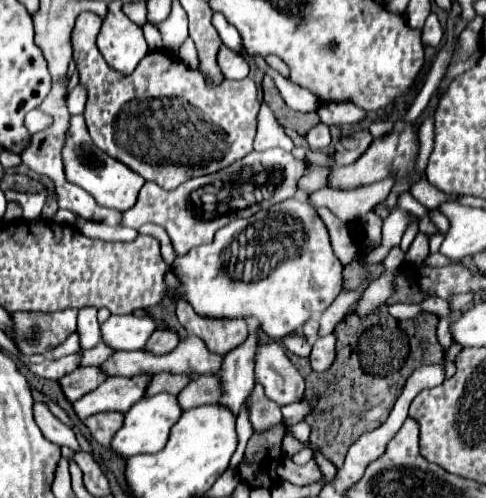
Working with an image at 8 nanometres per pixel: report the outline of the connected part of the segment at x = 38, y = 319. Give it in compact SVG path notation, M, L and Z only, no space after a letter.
M76 309L56 313L14 313L14 341L18 349L24 355L46 353L54 349L76 331L76 313Z

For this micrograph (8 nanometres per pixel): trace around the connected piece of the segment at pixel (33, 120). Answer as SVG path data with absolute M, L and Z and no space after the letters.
M40 109L30 111L30 113L26 115L26 127L28 127L28 131L30 131L30 133L44 131L44 129L48 129L50 125L52 125L52 117L50 117L48 113L40 111Z

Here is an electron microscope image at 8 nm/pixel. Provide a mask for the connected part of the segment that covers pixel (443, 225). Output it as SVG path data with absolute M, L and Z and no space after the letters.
M429 210L428 215L430 220L436 225L436 227L441 230L443 234L448 232L450 223L448 219L439 210Z

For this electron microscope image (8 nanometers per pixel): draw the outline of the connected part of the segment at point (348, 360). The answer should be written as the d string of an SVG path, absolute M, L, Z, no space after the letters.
M380 307L380 311L366 317L366 321L362 321L358 315L352 315L348 321L342 321L334 331L338 343L336 343L336 359L334 359L332 367L326 373L316 373L312 369L298 369L300 375L306 379L304 397L318 395L318 405L306 419L306 423L312 427L310 441L316 443L320 447L322 455L326 459L330 459L338 469L344 463L344 455L346 455L348 447L360 435L380 427L388 419L388 413L392 411L392 405L396 403L396 397L400 395L400 387L412 375L412 371L406 371L406 375L404 375L404 371L400 373L406 359L414 353L414 371L420 365L432 365L432 363L436 365L444 359L444 349L436 341L436 325L438 325L438 315L434 315L434 313L422 313L410 321L396 321L386 313L386 307Z

